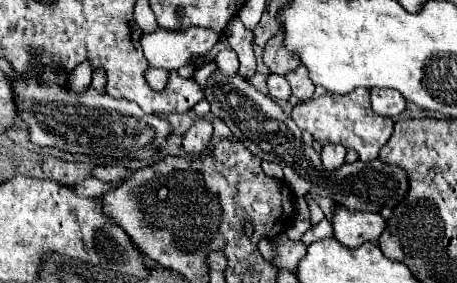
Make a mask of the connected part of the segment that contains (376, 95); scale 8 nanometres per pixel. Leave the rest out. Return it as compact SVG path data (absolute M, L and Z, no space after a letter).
M371 89L371 103L373 103L373 111L377 115L385 115L395 119L399 113L403 113L407 101L401 93L397 93L395 89Z

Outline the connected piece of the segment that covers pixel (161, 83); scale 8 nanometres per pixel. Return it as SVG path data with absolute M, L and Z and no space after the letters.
M149 67L147 69L147 79L149 79L151 87L155 87L157 91L163 91L165 85L169 83L169 73L165 69L153 69L153 67Z

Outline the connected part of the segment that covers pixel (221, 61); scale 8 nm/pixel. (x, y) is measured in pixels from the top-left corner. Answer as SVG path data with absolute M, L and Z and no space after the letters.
M221 51L217 55L215 63L217 63L217 69L221 69L221 73L225 73L227 77L237 75L237 71L239 71L239 59L237 59L237 53L233 53L233 51Z

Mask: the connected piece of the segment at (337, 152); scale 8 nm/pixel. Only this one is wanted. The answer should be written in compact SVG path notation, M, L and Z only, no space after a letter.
M331 145L331 147L323 147L321 151L321 161L325 165L327 171L337 171L341 169L341 165L345 163L345 153L347 149L341 145Z

